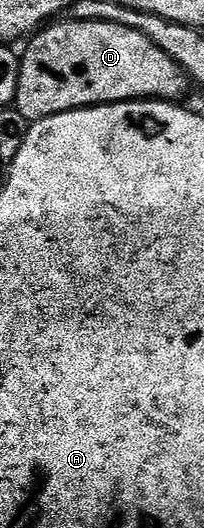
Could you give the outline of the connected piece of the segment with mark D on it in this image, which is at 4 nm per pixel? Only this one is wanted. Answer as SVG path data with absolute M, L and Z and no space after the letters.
M58 20L39 29L29 42L30 47L26 51L23 49L20 54L22 67L16 109L20 117L30 124L53 114L84 110L87 106L105 106L111 102L161 100L177 103L186 94L188 75L185 70L158 48L148 36L130 27L108 22Z

